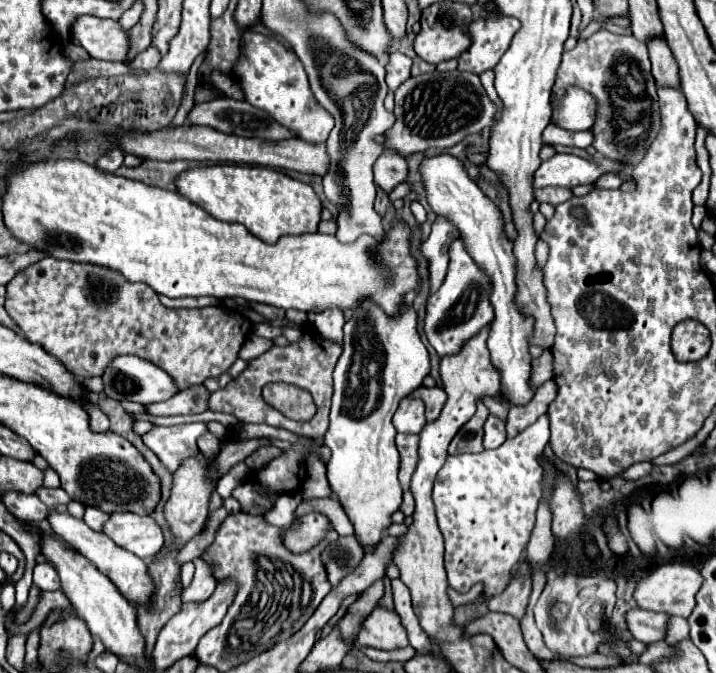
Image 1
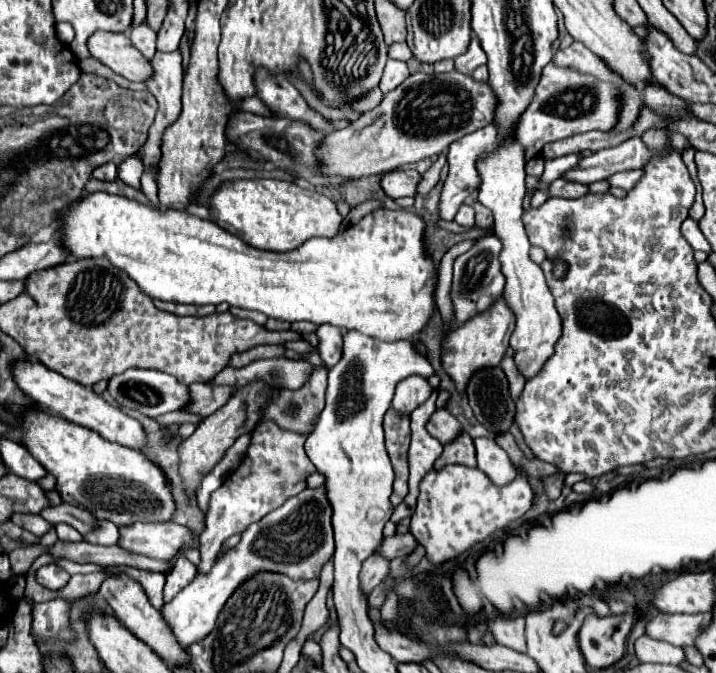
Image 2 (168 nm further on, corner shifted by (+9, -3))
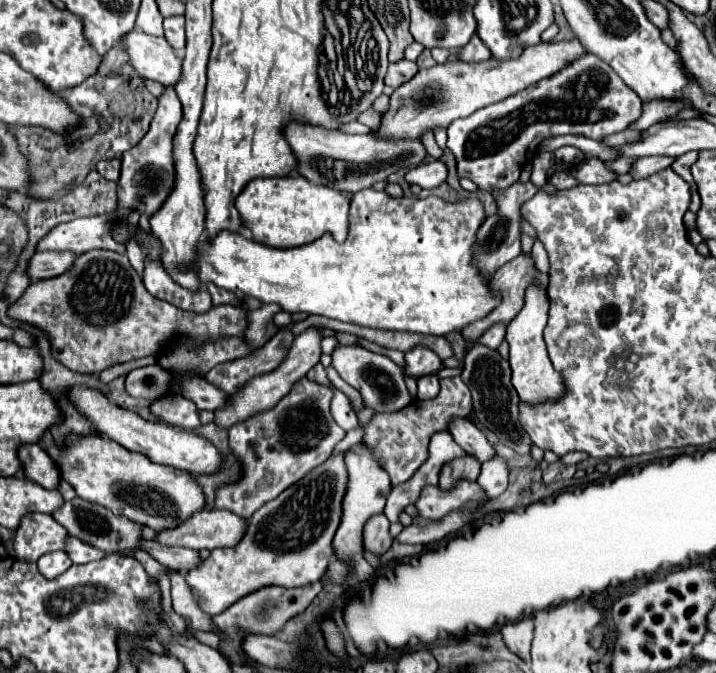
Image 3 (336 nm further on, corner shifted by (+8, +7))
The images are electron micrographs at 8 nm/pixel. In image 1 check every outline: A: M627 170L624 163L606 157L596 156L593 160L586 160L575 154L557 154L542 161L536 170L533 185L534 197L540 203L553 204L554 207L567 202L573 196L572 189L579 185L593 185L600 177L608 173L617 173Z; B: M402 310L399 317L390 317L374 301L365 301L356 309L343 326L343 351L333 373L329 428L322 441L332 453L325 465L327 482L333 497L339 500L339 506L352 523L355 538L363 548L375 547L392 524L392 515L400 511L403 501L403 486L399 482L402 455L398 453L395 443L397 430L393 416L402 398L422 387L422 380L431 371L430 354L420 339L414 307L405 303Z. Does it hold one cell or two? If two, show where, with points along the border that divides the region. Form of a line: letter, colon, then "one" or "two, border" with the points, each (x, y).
A: two, border (535, 189), (544, 186), (563, 186), (571, 189)
B: one

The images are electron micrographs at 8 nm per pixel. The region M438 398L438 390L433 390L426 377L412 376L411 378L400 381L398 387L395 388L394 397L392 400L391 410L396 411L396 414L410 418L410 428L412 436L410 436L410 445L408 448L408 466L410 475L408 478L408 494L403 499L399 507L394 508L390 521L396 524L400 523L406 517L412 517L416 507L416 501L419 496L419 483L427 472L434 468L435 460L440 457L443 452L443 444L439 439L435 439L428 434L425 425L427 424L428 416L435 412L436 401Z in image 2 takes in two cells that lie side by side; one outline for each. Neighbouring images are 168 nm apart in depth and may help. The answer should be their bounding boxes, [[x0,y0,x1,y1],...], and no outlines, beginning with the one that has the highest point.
[[391,376,433,418],[390,390,443,523]]

